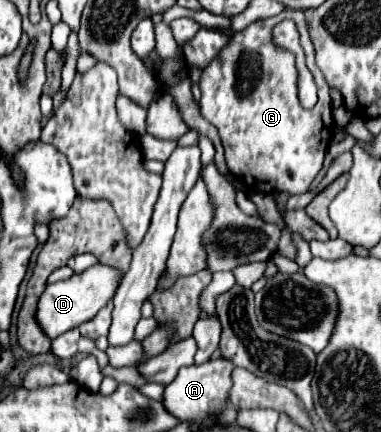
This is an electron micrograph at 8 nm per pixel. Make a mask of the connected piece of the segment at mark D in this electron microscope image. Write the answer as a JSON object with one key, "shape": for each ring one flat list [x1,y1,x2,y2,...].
{"shape":[[96,263,80,275,72,275,66,281,58,281,58,283,48,285,38,301,38,311,36,311,36,319,38,319,40,327,46,331,46,335,56,339,58,335,94,319,96,313,100,309,104,309,114,299,114,293,120,285,120,279,122,279,122,271,108,267,108,265,102,265,102,263]]}

